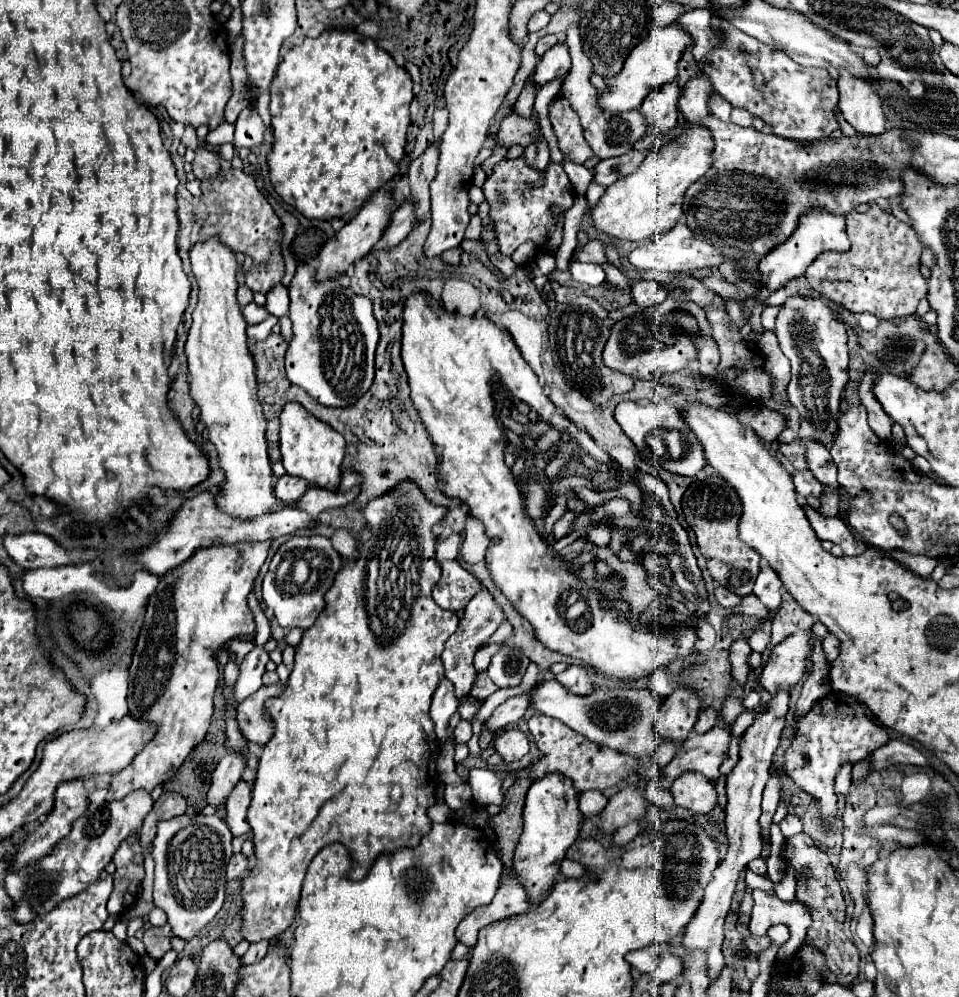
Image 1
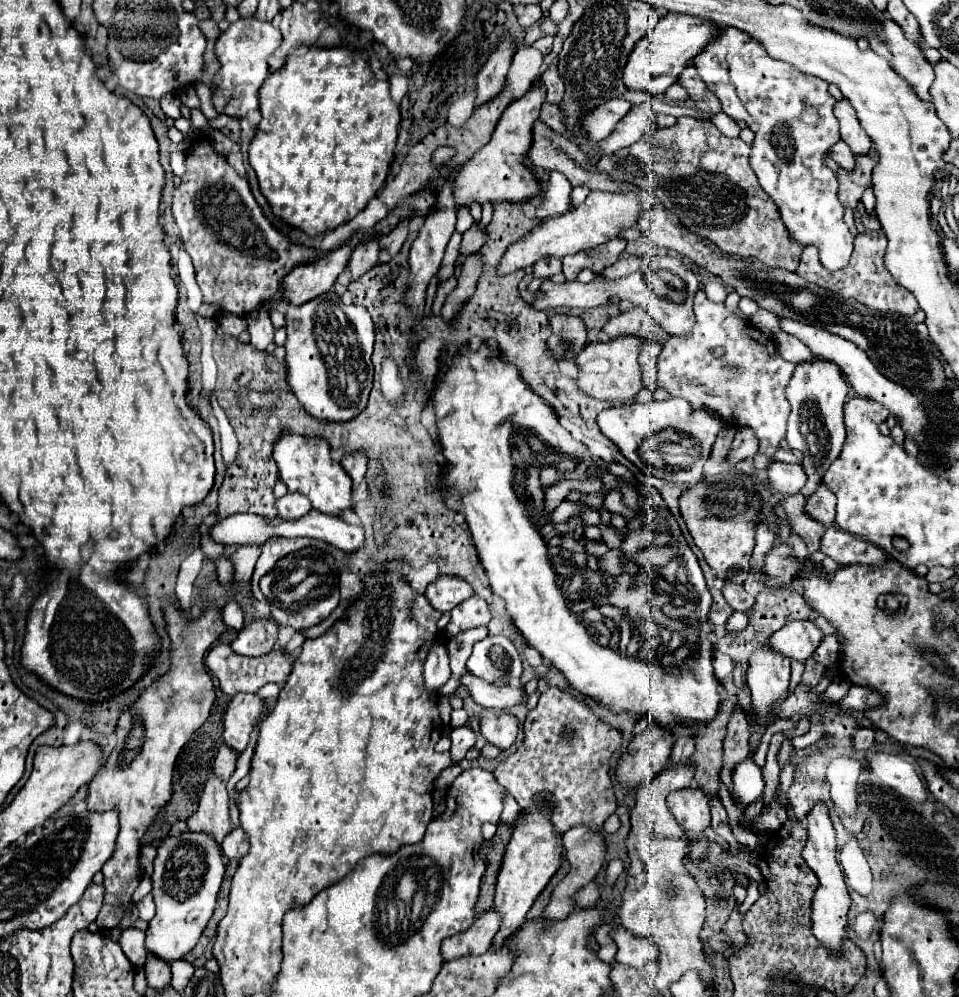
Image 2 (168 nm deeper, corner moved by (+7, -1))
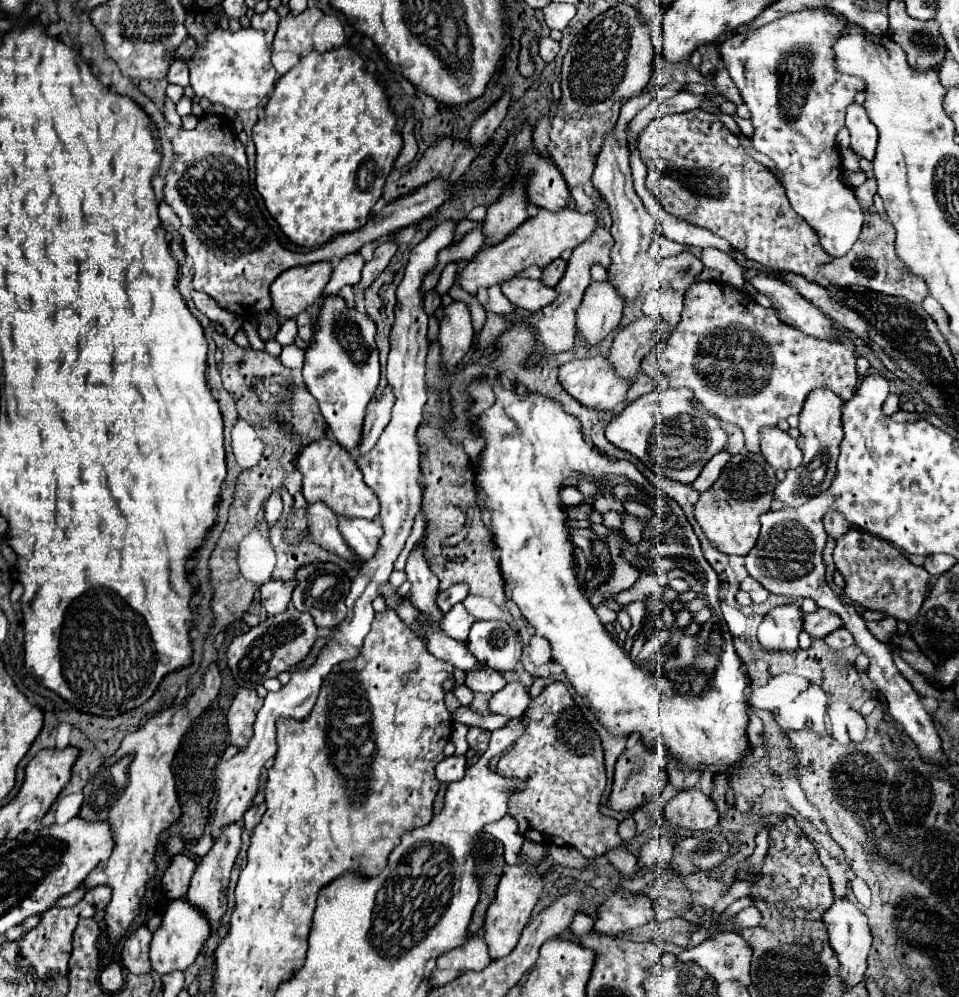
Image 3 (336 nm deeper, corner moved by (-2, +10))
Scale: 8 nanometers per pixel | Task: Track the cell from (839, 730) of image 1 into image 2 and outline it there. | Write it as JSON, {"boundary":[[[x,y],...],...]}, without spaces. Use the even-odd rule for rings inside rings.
{"boundary":[[[816,803],[814,809],[806,817],[806,829],[808,829],[808,841],[802,851],[802,857],[806,859],[808,867],[818,875],[820,887],[814,895],[814,907],[812,907],[812,933],[822,941],[826,949],[838,951],[840,941],[846,937],[846,915],[850,909],[850,897],[844,883],[844,875],[836,863],[836,831],[828,815],[826,803]]]}

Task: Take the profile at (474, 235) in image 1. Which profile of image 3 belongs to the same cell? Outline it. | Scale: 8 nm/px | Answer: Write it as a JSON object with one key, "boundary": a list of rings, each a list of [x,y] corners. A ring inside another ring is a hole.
{"boundary":[[[435,290],[427,292],[427,296],[425,296],[425,312],[427,312],[427,316],[433,316],[439,306],[441,306],[441,296],[437,296]]]}

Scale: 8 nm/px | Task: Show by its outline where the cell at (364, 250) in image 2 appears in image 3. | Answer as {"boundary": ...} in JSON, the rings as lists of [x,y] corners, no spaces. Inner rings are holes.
{"boundary":[[[349,254],[349,256],[345,256],[343,260],[339,260],[337,264],[335,264],[335,268],[333,268],[333,274],[331,274],[331,280],[329,280],[329,284],[325,286],[325,290],[323,290],[323,300],[327,298],[327,296],[333,296],[333,294],[337,294],[343,286],[353,286],[353,284],[357,284],[359,282],[359,278],[361,278],[361,268],[363,268],[363,258],[361,258],[361,254]]]}

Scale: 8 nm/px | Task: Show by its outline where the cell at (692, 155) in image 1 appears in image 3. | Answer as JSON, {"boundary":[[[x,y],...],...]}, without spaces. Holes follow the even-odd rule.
{"boundary":[[[541,208],[535,218],[529,218],[527,222],[523,222],[503,242],[499,242],[495,246],[481,248],[467,262],[467,266],[457,274],[459,286],[465,292],[469,292],[471,296],[477,296],[479,288],[489,288],[493,284],[503,284],[503,282],[515,278],[517,274],[521,274],[523,270],[527,270],[529,266],[545,268],[547,264],[557,260],[563,250],[575,248],[577,244],[587,240],[591,236],[591,232],[595,230],[595,226],[597,226],[597,216],[595,214],[585,214],[583,216],[583,214],[579,214],[577,210],[571,210],[571,208],[565,208],[561,212],[549,212],[549,210]]]}

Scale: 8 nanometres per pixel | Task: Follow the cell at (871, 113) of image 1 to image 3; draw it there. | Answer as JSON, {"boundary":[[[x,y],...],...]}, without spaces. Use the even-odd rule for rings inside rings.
{"boundary":[[[851,104],[847,108],[845,126],[851,132],[851,148],[857,156],[873,160],[875,146],[877,146],[877,128],[865,114],[865,108],[859,104]]]}

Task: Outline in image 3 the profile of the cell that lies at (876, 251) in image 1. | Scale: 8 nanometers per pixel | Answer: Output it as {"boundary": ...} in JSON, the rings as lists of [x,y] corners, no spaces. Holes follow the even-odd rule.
{"boundary":[[[871,214],[865,218],[859,240],[853,244],[853,248],[845,256],[819,266],[819,270],[827,280],[831,280],[839,286],[849,286],[849,288],[861,286],[861,288],[869,288],[869,290],[875,290],[881,294],[903,296],[911,302],[923,302],[927,298],[927,284],[923,284],[923,280],[919,280],[919,276],[911,276],[911,272],[907,272],[907,268],[903,268],[903,262],[899,260],[899,256],[895,256],[893,224],[885,218],[881,218],[879,214]]]}

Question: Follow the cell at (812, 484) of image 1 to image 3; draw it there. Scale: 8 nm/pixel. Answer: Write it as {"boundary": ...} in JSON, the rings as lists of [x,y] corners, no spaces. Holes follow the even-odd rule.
{"boundary":[[[777,426],[761,428],[761,454],[775,470],[797,468],[803,458],[803,452],[799,450],[797,442]]]}

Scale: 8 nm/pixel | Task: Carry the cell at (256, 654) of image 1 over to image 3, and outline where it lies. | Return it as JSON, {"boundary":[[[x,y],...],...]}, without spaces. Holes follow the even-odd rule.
{"boundary":[[[271,578],[269,582],[265,582],[259,588],[259,596],[261,596],[261,606],[267,610],[269,616],[275,616],[279,612],[283,612],[291,600],[295,584],[287,582],[287,580],[279,580],[279,578]]]}

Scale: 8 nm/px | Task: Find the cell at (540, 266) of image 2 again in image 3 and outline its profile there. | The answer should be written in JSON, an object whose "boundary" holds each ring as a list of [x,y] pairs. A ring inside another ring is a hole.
{"boundary":[[[555,260],[553,264],[549,264],[545,270],[543,270],[543,274],[541,274],[541,282],[545,282],[549,288],[555,288],[557,286],[557,282],[563,278],[563,272],[565,272],[565,268],[567,268],[567,264],[563,264],[561,260]]]}

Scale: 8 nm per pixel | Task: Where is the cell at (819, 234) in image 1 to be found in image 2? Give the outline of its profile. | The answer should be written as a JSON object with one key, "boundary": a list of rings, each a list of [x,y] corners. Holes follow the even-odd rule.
{"boundary":[[[716,27],[718,35],[708,43],[708,47],[694,57],[694,67],[698,69],[698,75],[714,91],[714,95],[722,103],[722,111],[734,119],[744,119],[748,127],[756,133],[752,141],[752,153],[750,153],[750,165],[762,183],[762,189],[772,197],[772,201],[778,205],[782,221],[792,237],[794,243],[806,247],[814,245],[820,251],[820,261],[826,269],[836,271],[846,267],[852,255],[852,241],[854,235],[850,233],[848,225],[844,223],[844,207],[838,201],[838,181],[834,177],[834,171],[830,171],[824,165],[824,155],[830,151],[830,147],[840,141],[838,131],[838,119],[832,113],[832,107],[836,99],[828,93],[828,83],[814,77],[796,71],[788,63],[782,63],[778,59],[772,59],[766,55],[766,51],[760,47],[760,43],[754,43],[750,35],[744,31],[732,29],[732,27]]]}

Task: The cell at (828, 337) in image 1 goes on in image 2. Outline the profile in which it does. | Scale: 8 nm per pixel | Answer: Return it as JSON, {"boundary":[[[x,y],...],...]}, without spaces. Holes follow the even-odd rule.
{"boundary":[[[812,359],[796,363],[794,375],[786,385],[786,399],[792,405],[792,413],[788,417],[786,441],[792,449],[804,455],[802,467],[808,475],[806,487],[800,491],[804,497],[810,497],[816,485],[822,481],[822,475],[830,467],[830,463],[840,455],[844,445],[844,421],[842,421],[842,407],[846,401],[848,383],[838,371],[836,363],[826,359]]]}

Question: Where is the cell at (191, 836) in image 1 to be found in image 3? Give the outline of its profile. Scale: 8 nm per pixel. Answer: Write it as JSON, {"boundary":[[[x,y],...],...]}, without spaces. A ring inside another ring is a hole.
{"boundary":[[[187,900],[171,902],[171,906],[167,908],[167,912],[163,916],[159,930],[153,934],[153,940],[151,940],[149,956],[151,956],[153,970],[159,974],[187,970],[195,962],[195,958],[199,956],[207,938],[209,938],[207,918],[199,910],[195,910],[195,906],[191,906]]]}

